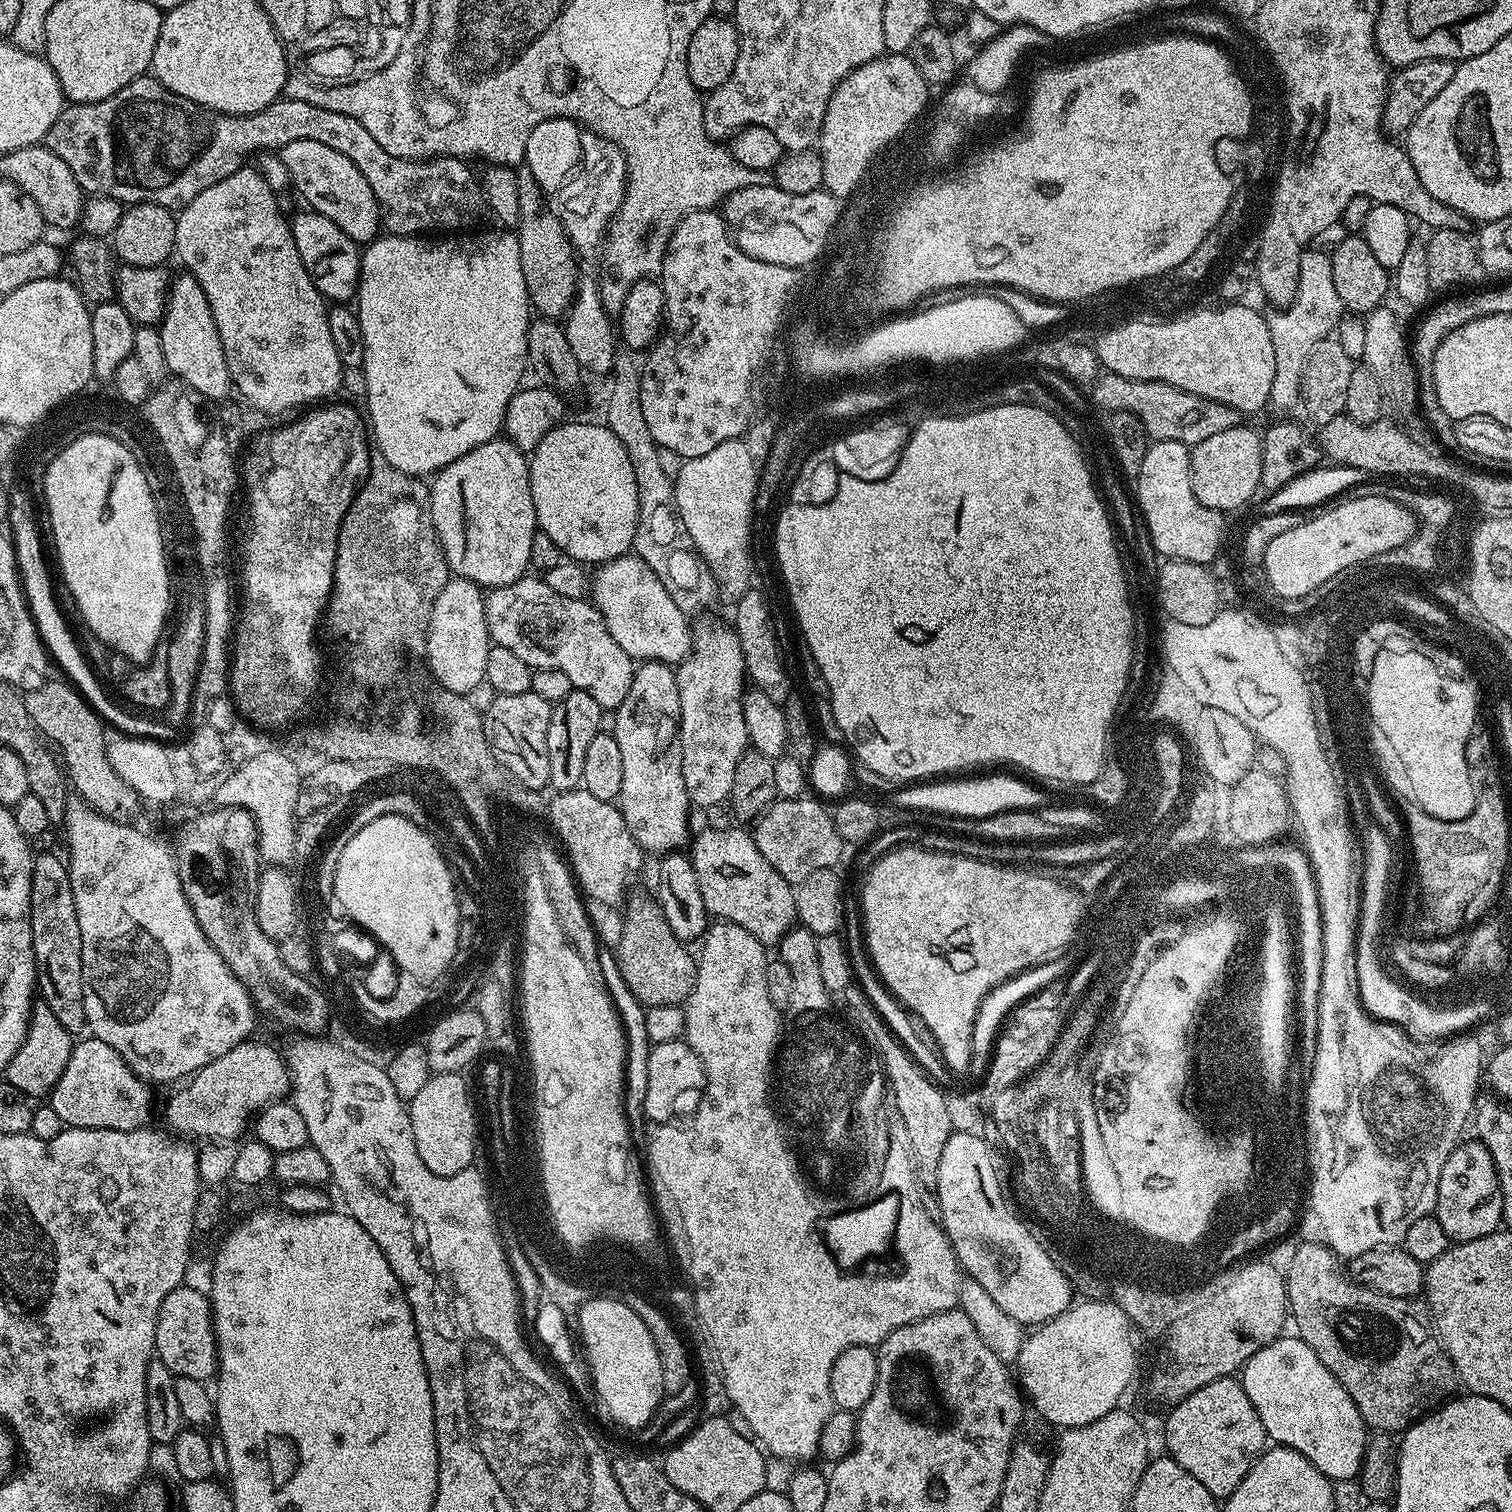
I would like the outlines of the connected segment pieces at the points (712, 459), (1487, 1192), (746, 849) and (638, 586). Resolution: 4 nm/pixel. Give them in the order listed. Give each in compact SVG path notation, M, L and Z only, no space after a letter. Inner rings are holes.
M743 439L727 440L710 454L702 454L702 458L690 458L679 466L680 473L675 473L676 512L680 516L680 525L684 533L692 540L692 546L712 572L721 597L729 602L742 599L753 587L752 584L752 516L756 507L756 481L758 479L758 460L752 457L750 449L744 445Z
M1471 1139L1457 1144L1456 1149L1445 1158L1436 1187L1434 1215L1438 1222L1442 1222L1442 1230L1446 1230L1452 1242L1482 1238L1497 1231L1504 1219L1502 1190L1497 1181L1494 1158L1479 1139Z
M708 828L697 836L695 833L690 855L692 869L698 878L698 890L702 890L702 902L709 917L741 924L765 946L779 945L781 938L797 923L793 885L782 878L766 858L762 858L762 850L758 850L751 831Z
M619 556L599 565L594 572L590 600L602 614L614 642L626 650L632 661L661 660L675 666L692 651L693 629L689 617L676 605L674 598L670 598L658 574L646 566L641 556Z

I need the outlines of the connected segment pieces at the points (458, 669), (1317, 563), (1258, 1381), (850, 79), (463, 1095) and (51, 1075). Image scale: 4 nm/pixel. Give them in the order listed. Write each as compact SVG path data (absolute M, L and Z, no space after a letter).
M453 575L434 602L434 610L428 623L426 663L435 683L445 692L472 694L479 684L485 683L486 660L494 645L488 634L484 598L485 593L480 585L473 580Z
M1386 494L1353 495L1352 500L1348 499L1325 507L1318 518L1278 535L1266 547L1264 579L1273 587L1274 595L1303 601L1309 595L1308 587L1320 584L1320 579L1329 576L1330 570L1344 568L1345 562L1361 560L1362 554L1368 552L1385 554L1386 551L1402 547L1418 532L1418 521L1411 510Z
M1277 1338L1265 1348L1257 1352L1244 1363L1242 1383L1254 1410L1258 1410L1258 1418L1262 1418L1265 1437L1277 1445L1293 1448L1312 1463L1323 1476L1333 1482L1339 1480L1355 1481L1360 1474L1360 1465L1364 1462L1364 1454L1369 1447L1369 1429L1366 1427L1358 1406L1350 1398L1348 1391L1338 1382L1338 1378L1299 1338L1284 1340Z
M908 54L878 56L842 78L826 106L818 141L823 191L847 198L859 189L874 161L892 144L891 140L898 139L916 119L919 121L925 115L928 91L928 81Z
M454 1073L429 1075L426 1086L414 1094L407 1105L408 1117L412 1123L414 1146L418 1146L418 1158L426 1162L426 1170L439 1176L453 1176L473 1167L470 1158L475 1152L472 1146L470 1102L473 1093L468 1093L464 1076Z
M43 1002L33 1003L26 1038L22 1046L18 1046L18 1054L10 1058L6 1070L2 1073L3 1079L10 1086L22 1090L22 1094L26 1094L29 1098L47 1097L58 1082L58 1078L62 1078L62 1070L66 1070L66 1062L70 1062L73 1043L73 1033L68 1032L67 1028L54 1018L50 1007Z

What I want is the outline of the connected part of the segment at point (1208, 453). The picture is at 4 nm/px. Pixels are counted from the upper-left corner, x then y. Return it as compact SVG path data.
M1241 426L1213 434L1206 442L1195 445L1190 452L1190 479L1194 498L1202 506L1215 508L1221 514L1229 514L1240 508L1260 488L1262 478L1261 433Z

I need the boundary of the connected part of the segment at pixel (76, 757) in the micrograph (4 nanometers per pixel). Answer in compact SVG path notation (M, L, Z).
M49 678L24 696L26 710L30 710L34 726L58 753L66 769L67 779L79 799L85 800L95 812L100 812L107 820L135 821L142 799L114 772L114 767L110 766L103 742L105 721L100 721L99 714L92 709L95 707L71 683L60 680Z

